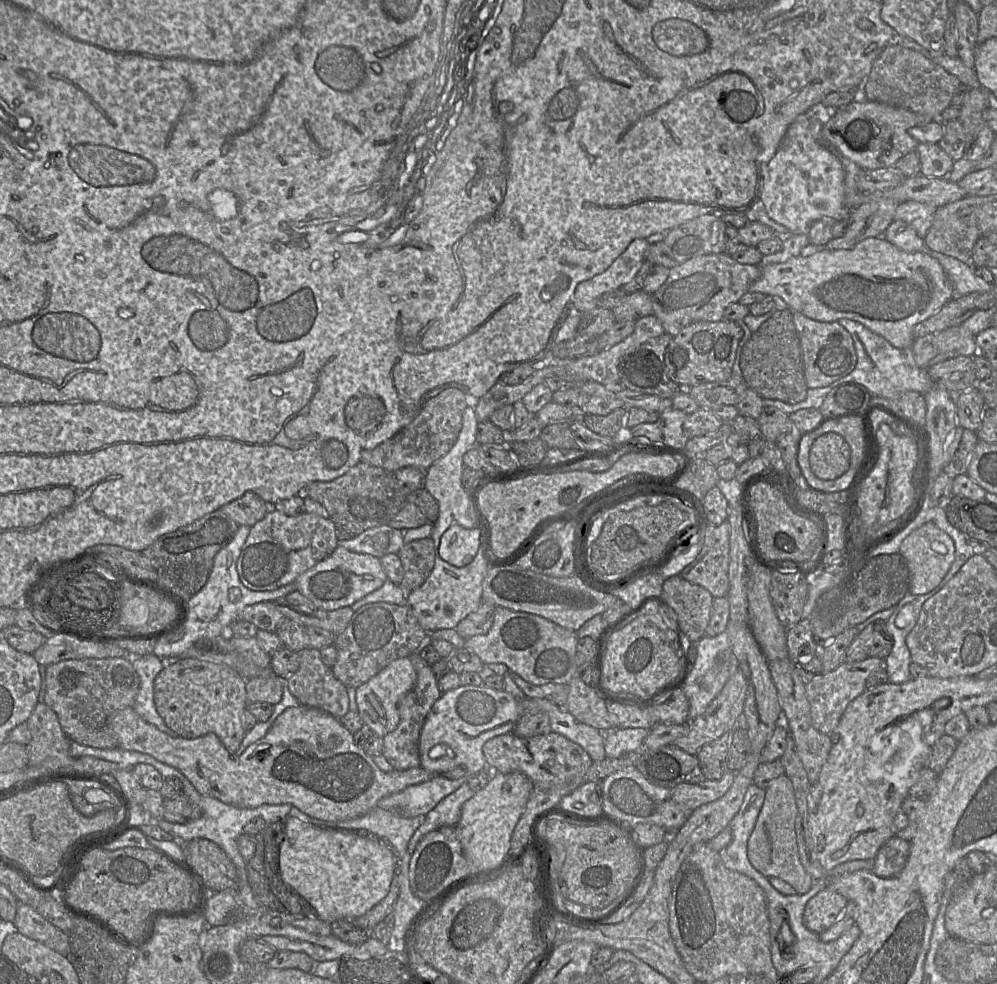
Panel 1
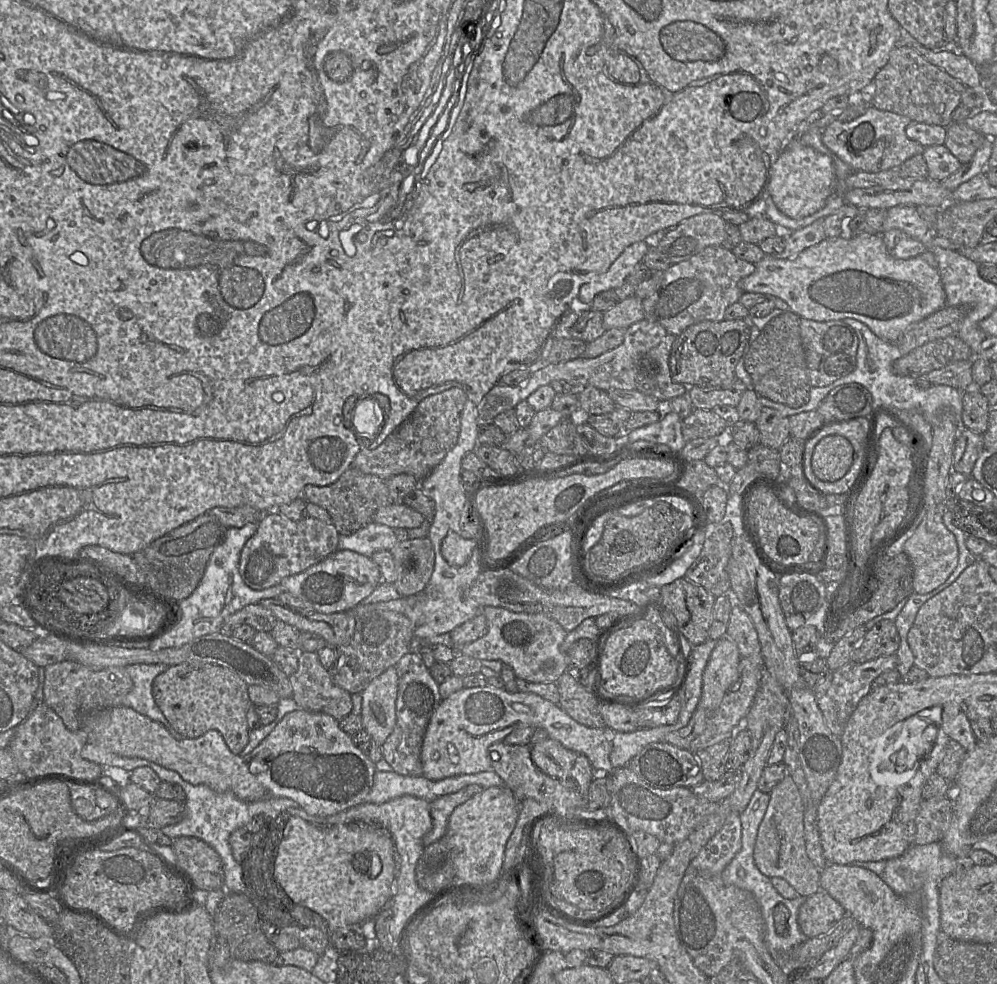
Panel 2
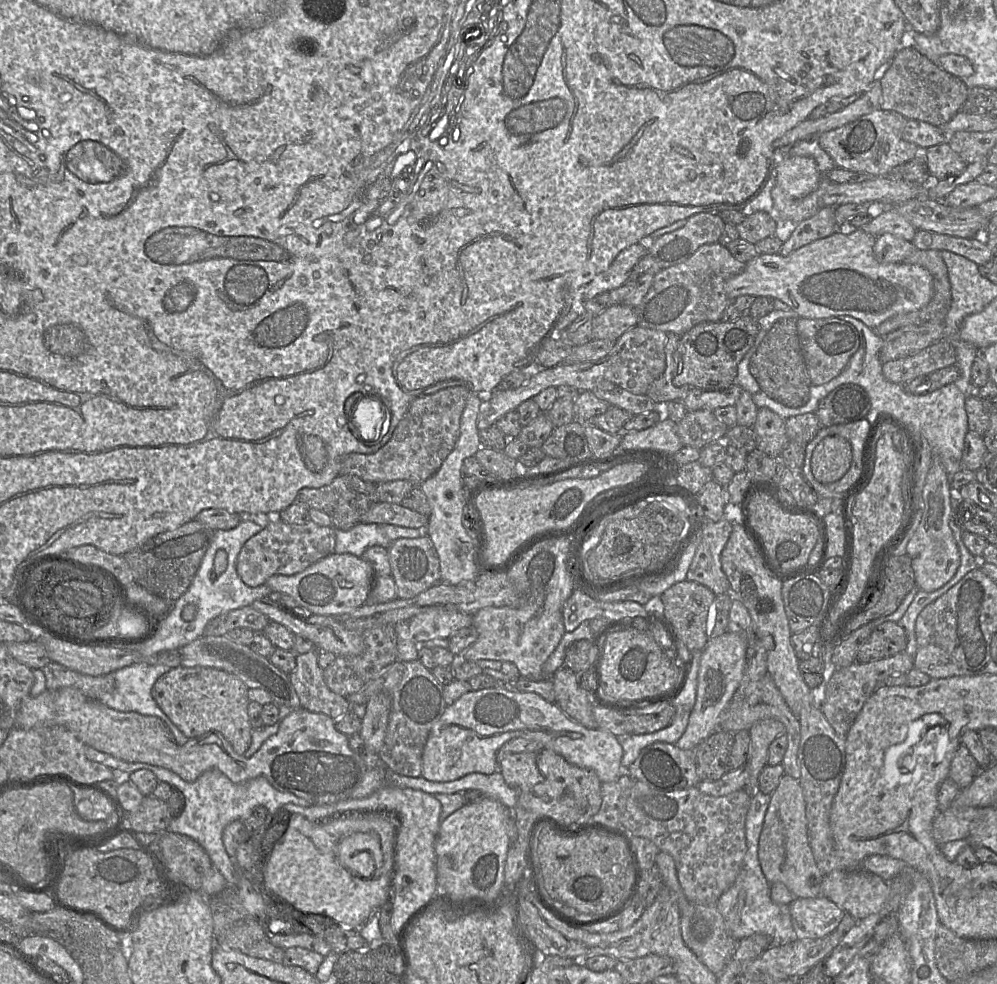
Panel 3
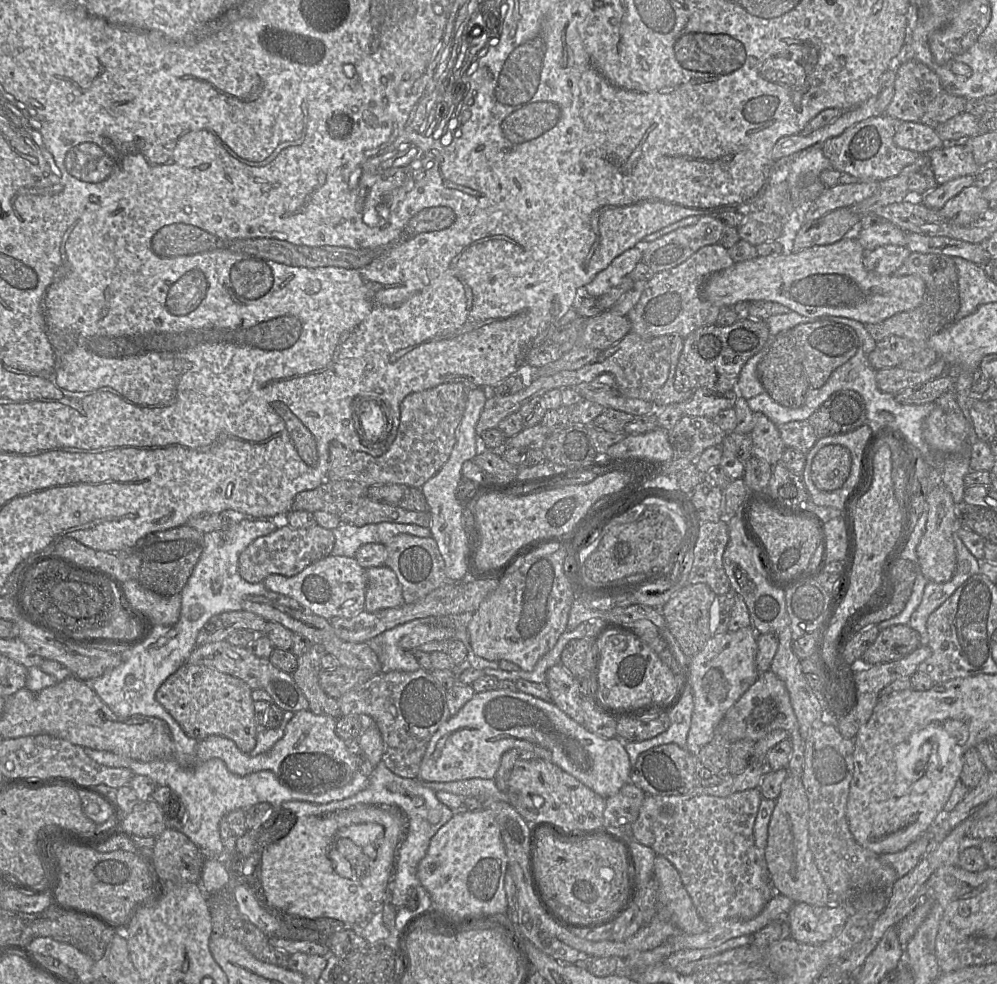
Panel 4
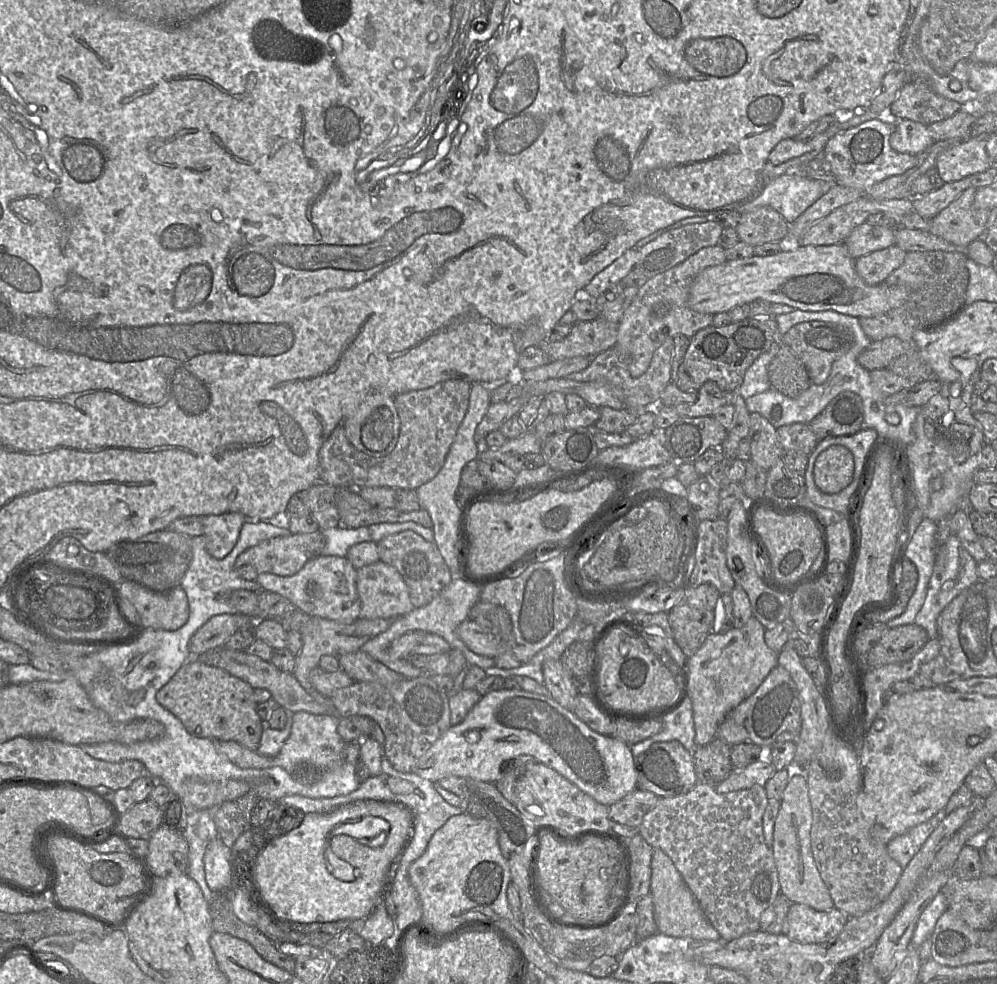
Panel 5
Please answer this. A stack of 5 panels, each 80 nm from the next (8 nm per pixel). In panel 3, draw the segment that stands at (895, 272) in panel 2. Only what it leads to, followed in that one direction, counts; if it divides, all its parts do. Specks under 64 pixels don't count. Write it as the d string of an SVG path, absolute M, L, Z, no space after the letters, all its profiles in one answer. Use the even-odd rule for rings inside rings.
M856 229L849 234L838 231L807 244L787 256L781 256L779 253L759 254L745 263L745 269L741 273L725 282L724 292L732 301L741 295L778 299L787 304L798 318L851 316L874 329L891 317L925 307L933 295L933 277L926 268L904 262L878 262L874 256L876 238L862 229Z

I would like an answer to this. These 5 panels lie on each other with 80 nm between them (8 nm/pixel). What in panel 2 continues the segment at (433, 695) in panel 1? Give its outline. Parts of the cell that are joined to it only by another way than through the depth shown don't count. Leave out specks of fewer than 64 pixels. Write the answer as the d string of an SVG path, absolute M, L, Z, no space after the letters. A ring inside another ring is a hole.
M407 653L395 664L395 668L398 674L396 724L393 732L382 744L382 757L397 774L422 776L421 749L424 734L432 715L442 701L439 684L418 653Z

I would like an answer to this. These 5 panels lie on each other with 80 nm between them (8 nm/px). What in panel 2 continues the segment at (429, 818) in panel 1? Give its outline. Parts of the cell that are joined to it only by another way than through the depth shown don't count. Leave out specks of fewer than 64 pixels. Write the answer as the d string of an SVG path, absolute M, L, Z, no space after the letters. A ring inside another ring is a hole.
M465 789L456 793L440 796L430 802L430 815L432 818L432 829L423 837L424 848L440 840L446 833L448 819L453 810L466 802L469 795Z

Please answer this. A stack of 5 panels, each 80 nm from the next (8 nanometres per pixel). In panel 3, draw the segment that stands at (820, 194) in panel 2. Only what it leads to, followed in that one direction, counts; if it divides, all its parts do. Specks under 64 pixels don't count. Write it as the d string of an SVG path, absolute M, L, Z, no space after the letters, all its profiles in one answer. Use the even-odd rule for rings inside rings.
M779 156L775 166L775 185L790 199L799 199L813 192L823 175L815 160L807 156Z

